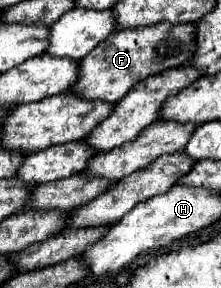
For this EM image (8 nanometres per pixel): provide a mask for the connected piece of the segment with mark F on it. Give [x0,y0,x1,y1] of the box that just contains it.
[72,22,196,102]

